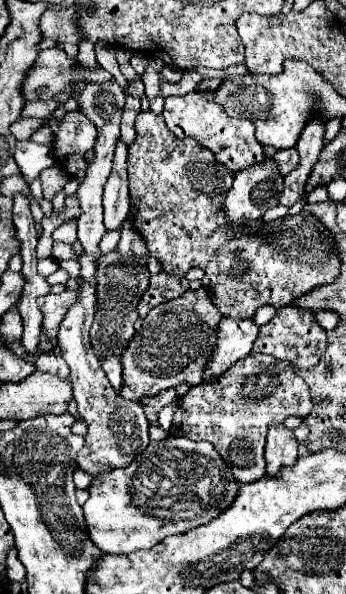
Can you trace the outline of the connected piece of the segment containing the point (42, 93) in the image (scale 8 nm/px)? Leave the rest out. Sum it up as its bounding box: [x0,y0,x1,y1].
[24,48,112,100]

